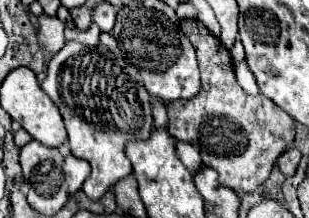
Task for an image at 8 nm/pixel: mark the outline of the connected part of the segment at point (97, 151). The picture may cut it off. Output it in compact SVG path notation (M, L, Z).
M67 42L49 60L41 88L63 116L71 154L91 164L91 174L83 184L83 192L91 200L99 200L121 178L131 174L125 144L135 138L133 134L151 134L153 130L149 94L141 86L139 74L125 62L121 50L107 50L105 46L87 48L79 42Z

